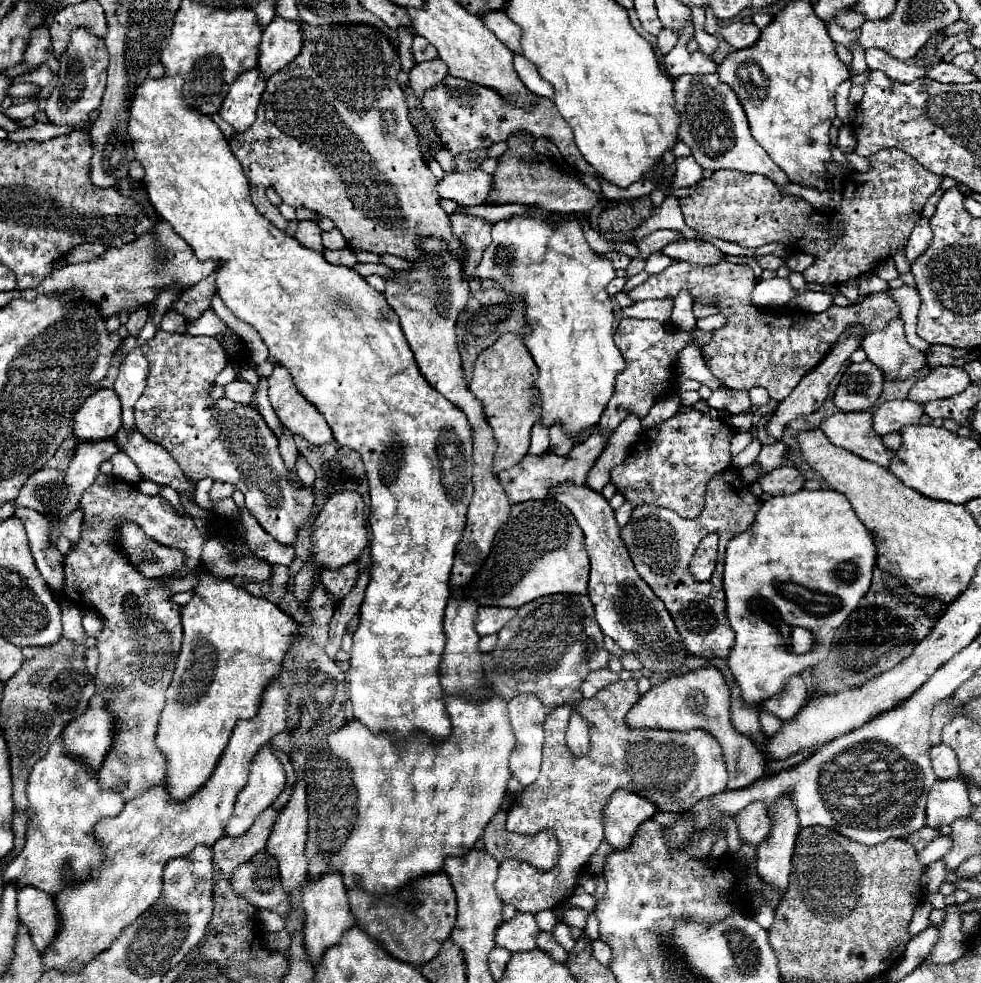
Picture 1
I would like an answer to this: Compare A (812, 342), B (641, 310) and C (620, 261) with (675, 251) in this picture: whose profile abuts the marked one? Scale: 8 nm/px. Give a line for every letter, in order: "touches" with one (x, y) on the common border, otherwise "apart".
A: touches (697, 265)
B: apart
C: apart

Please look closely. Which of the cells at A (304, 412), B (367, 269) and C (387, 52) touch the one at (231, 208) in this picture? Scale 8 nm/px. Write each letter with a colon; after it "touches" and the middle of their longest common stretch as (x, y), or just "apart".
A: touches (307, 400)
B: touches (358, 272)
C: touches (249, 189)

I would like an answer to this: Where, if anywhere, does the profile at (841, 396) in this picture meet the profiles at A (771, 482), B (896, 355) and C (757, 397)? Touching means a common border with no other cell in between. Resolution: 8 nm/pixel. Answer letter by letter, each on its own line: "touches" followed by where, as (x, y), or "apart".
A: apart
B: touches (878, 367)
C: apart

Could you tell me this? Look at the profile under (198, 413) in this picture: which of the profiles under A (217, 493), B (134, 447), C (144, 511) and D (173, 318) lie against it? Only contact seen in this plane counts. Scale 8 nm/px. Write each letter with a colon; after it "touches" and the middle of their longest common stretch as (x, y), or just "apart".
A: touches (227, 482)
B: touches (167, 452)
C: apart
D: touches (171, 331)

